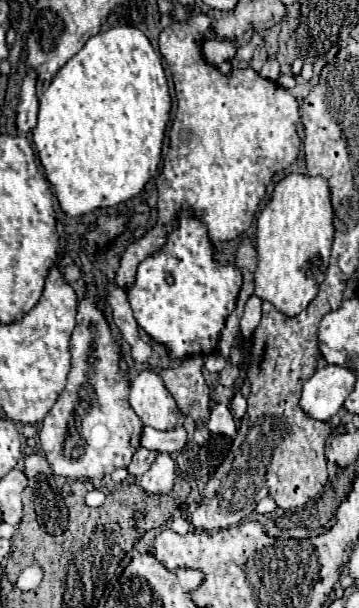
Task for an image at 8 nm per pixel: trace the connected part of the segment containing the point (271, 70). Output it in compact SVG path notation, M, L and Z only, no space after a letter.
M269 57L269 59L265 61L265 65L263 65L263 75L265 75L267 79L271 79L271 81L277 81L277 79L279 79L279 63L277 63L273 57Z

